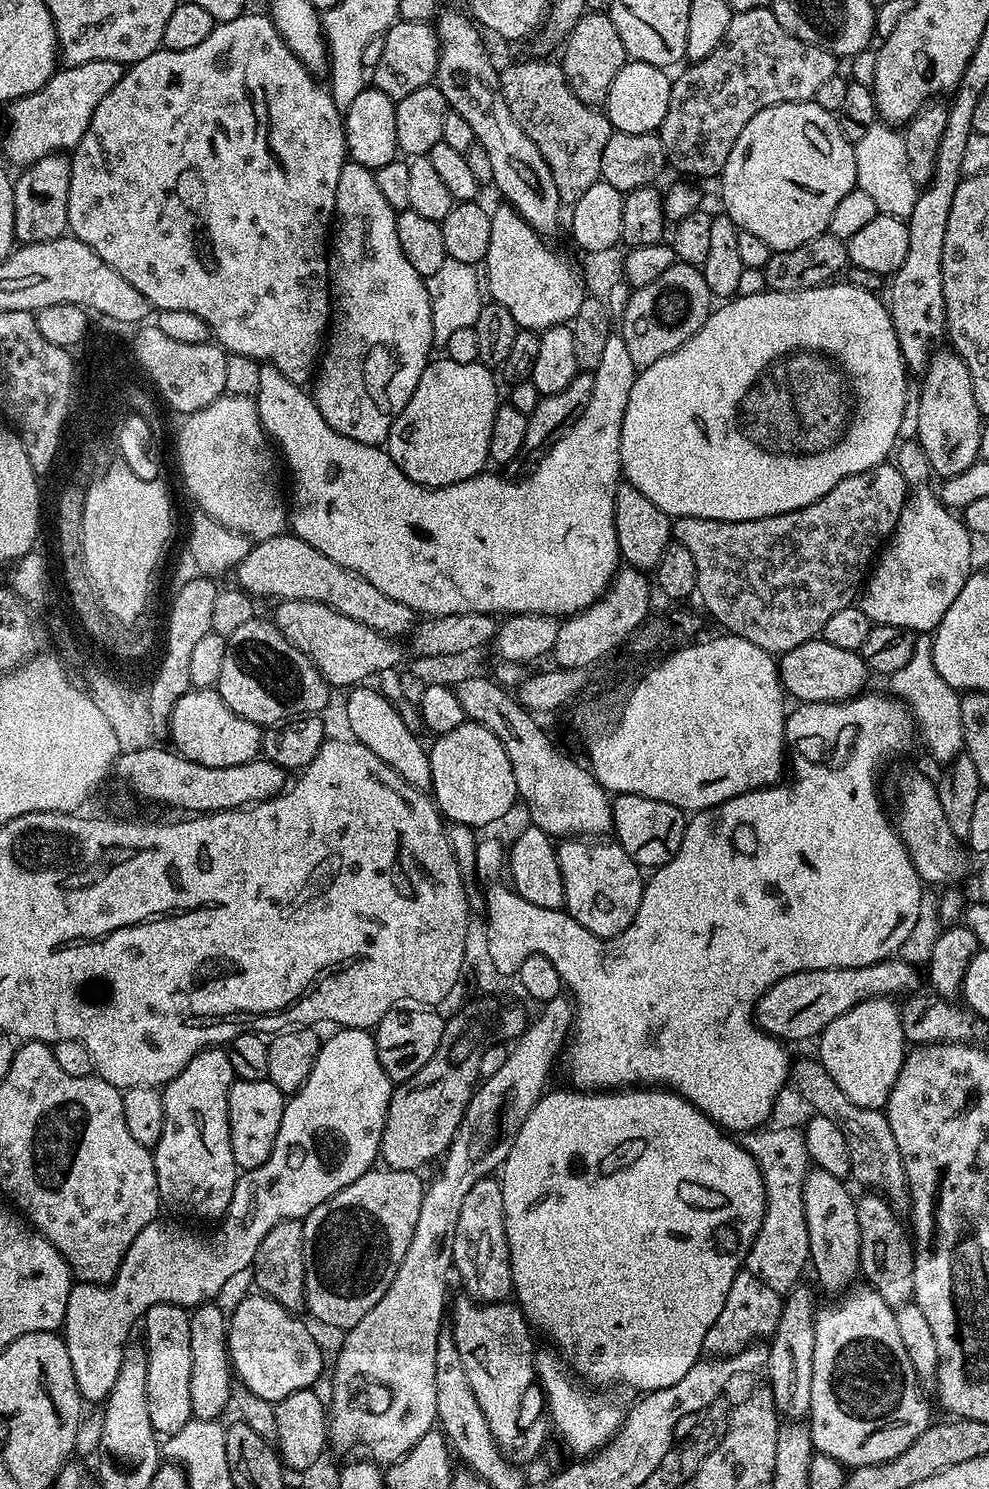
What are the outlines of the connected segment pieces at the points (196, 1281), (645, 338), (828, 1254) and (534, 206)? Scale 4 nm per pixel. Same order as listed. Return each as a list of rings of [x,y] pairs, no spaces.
[[[340,1028],[320,1045],[314,1066],[304,1085],[287,1097],[282,1126],[278,1126],[278,1138],[274,1138],[274,1150],[270,1158],[249,1172],[241,1171],[236,1177],[230,1206],[219,1221],[217,1236],[199,1236],[187,1232],[176,1224],[167,1224],[157,1218],[130,1242],[118,1274],[109,1284],[73,1283],[70,1298],[66,1302],[66,1314],[62,1335],[66,1350],[70,1350],[70,1366],[74,1366],[74,1382],[85,1401],[103,1402],[114,1390],[114,1378],[118,1378],[118,1366],[122,1366],[124,1349],[130,1343],[128,1335],[132,1327],[139,1325],[144,1315],[155,1304],[177,1304],[185,1310],[193,1310],[200,1304],[215,1301],[220,1291],[239,1272],[247,1273],[252,1266],[262,1238],[283,1220],[303,1220],[322,1202],[329,1200],[338,1190],[350,1186],[362,1174],[373,1171],[380,1154],[382,1130],[386,1122],[386,1110],[392,1097],[394,1082],[382,1070],[376,1053],[376,1038],[363,1028]]]
[[[674,263],[654,282],[631,289],[622,313],[624,321],[618,324],[619,335],[626,342],[626,350],[630,350],[630,362],[637,370],[654,366],[658,358],[666,358],[666,354],[683,346],[706,322],[713,308],[710,286],[706,286],[703,271],[694,264]]]
[[[815,1166],[809,1167],[802,1182],[802,1206],[805,1207],[806,1230],[809,1231],[810,1268],[816,1271],[820,1284],[828,1294],[840,1294],[853,1287],[861,1275],[860,1270],[860,1242],[858,1228],[857,1197],[848,1193],[845,1181],[834,1174],[826,1174],[826,1170]]]
[[[463,11],[443,12],[439,13],[434,24],[436,36],[440,39],[434,83],[442,90],[449,109],[462,114],[462,119],[474,129],[476,144],[490,157],[494,188],[538,235],[552,238],[560,224],[562,211],[554,174],[550,174],[546,158],[538,154],[538,146],[526,138],[526,130],[514,122],[514,114],[510,114],[510,106],[506,106],[506,98],[502,98],[500,72],[484,49],[481,29]]]

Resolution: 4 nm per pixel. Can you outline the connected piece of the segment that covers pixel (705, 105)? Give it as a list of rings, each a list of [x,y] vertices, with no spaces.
[[[771,7],[755,8],[754,10],[744,10],[742,12],[733,12],[730,18],[730,27],[726,30],[726,38],[722,38],[722,42],[718,46],[718,50],[714,50],[714,54],[710,54],[706,58],[689,63],[688,69],[672,80],[672,89],[670,90],[670,106],[666,110],[666,118],[662,122],[662,126],[658,129],[658,135],[662,146],[664,147],[664,158],[669,165],[672,164],[680,172],[685,172],[685,177],[696,178],[692,176],[712,176],[719,177],[726,166],[726,158],[730,158],[730,150],[734,146],[734,142],[738,142],[738,134],[742,134],[742,130],[746,130],[746,122],[750,122],[750,118],[754,118],[754,114],[758,114],[758,110],[766,110],[775,104],[782,102],[798,102],[799,100],[811,100],[818,94],[823,84],[831,76],[837,75],[838,68],[837,57],[832,56],[826,50],[822,50],[813,44],[802,42],[798,38],[794,38],[794,34],[790,34],[786,30],[782,30],[782,22],[778,22],[778,18],[774,18]]]

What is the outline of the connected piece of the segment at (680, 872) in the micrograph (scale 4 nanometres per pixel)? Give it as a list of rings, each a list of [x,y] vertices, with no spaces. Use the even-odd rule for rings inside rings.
[[[861,694],[853,696],[851,700],[839,700],[836,704],[805,704],[803,702],[795,705],[796,709],[787,713],[784,721],[784,735],[792,738],[792,736],[804,736],[804,748],[800,748],[796,752],[796,757],[790,760],[790,776],[792,772],[792,781],[781,782],[771,788],[760,788],[757,792],[747,792],[738,798],[730,798],[726,802],[722,802],[716,808],[704,808],[702,811],[695,813],[685,823],[684,833],[682,834],[682,846],[678,846],[678,854],[674,854],[674,858],[670,862],[666,862],[661,868],[655,869],[651,873],[650,879],[644,885],[644,897],[638,906],[638,914],[634,914],[634,918],[630,922],[630,926],[626,931],[620,932],[617,936],[595,936],[590,934],[590,930],[586,930],[579,924],[573,916],[569,916],[567,911],[558,908],[547,908],[546,906],[534,906],[534,902],[526,902],[526,898],[522,898],[507,883],[492,884],[486,888],[484,892],[484,906],[486,909],[486,923],[488,925],[488,945],[490,946],[490,958],[495,961],[501,959],[500,956],[516,956],[515,958],[523,958],[525,956],[545,956],[550,958],[550,962],[554,962],[554,970],[558,970],[561,985],[570,993],[575,1003],[575,1019],[572,1021],[570,1039],[566,1044],[566,1053],[568,1052],[568,1076],[572,1079],[571,1087],[576,1090],[627,1090],[633,1086],[659,1086],[661,1089],[669,1092],[677,1092],[683,1100],[689,1100],[699,1112],[709,1116],[711,1120],[715,1120],[721,1128],[732,1134],[743,1134],[751,1132],[752,1129],[759,1129],[769,1121],[772,1107],[778,1094],[790,1080],[790,1059],[788,1060],[788,1052],[783,1043],[774,1036],[769,1036],[762,1029],[757,1028],[754,1023],[754,1013],[756,1011],[756,1001],[760,995],[766,990],[770,990],[770,986],[774,986],[774,982],[778,982],[782,978],[786,978],[795,972],[805,972],[806,970],[822,970],[823,968],[853,968],[854,966],[870,966],[879,960],[893,959],[899,953],[900,947],[906,938],[910,936],[910,932],[918,921],[919,906],[922,905],[922,898],[926,893],[925,885],[920,879],[918,870],[914,870],[914,862],[910,862],[910,854],[906,850],[906,846],[900,840],[900,833],[890,823],[890,816],[880,809],[880,796],[876,793],[876,771],[883,766],[884,760],[891,758],[895,752],[904,752],[915,741],[918,736],[918,729],[915,720],[912,719],[912,713],[908,711],[908,705],[902,700],[893,698],[891,695],[885,696],[868,696],[869,694]]]

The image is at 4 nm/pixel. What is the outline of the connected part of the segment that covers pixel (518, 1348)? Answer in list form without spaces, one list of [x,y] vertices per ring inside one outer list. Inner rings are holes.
[[[463,1299],[451,1305],[450,1331],[465,1366],[467,1381],[504,1459],[525,1466],[543,1450],[544,1435],[550,1432],[549,1421],[540,1420],[540,1415],[545,1415],[546,1404],[536,1385],[537,1357],[532,1356],[533,1333],[528,1319],[515,1302],[482,1304],[479,1300]]]

